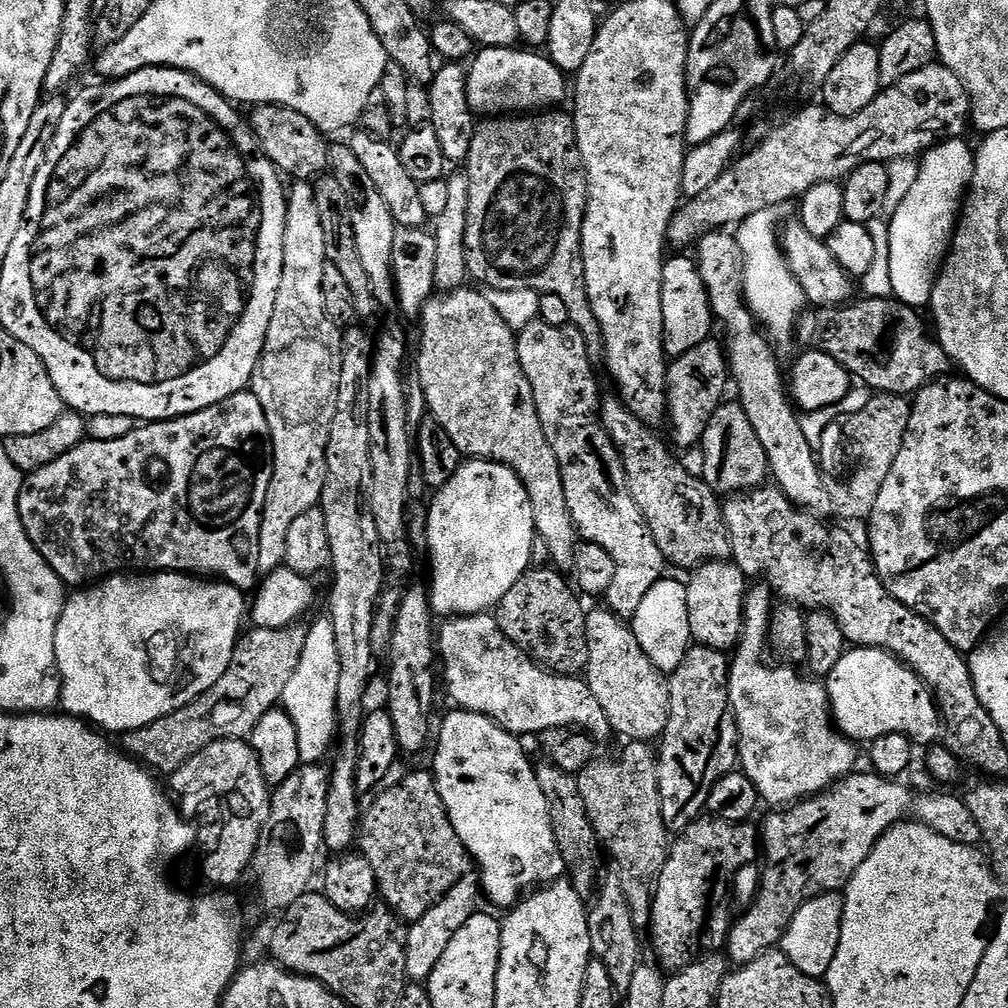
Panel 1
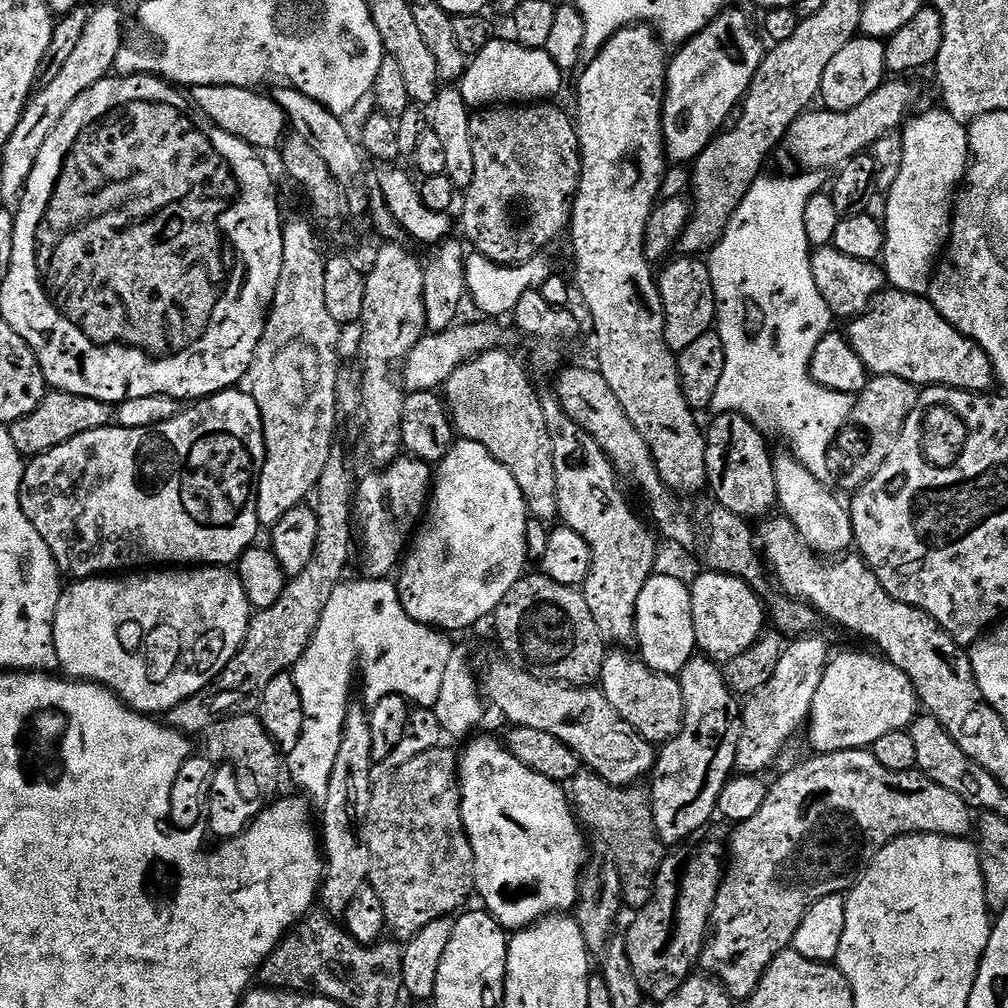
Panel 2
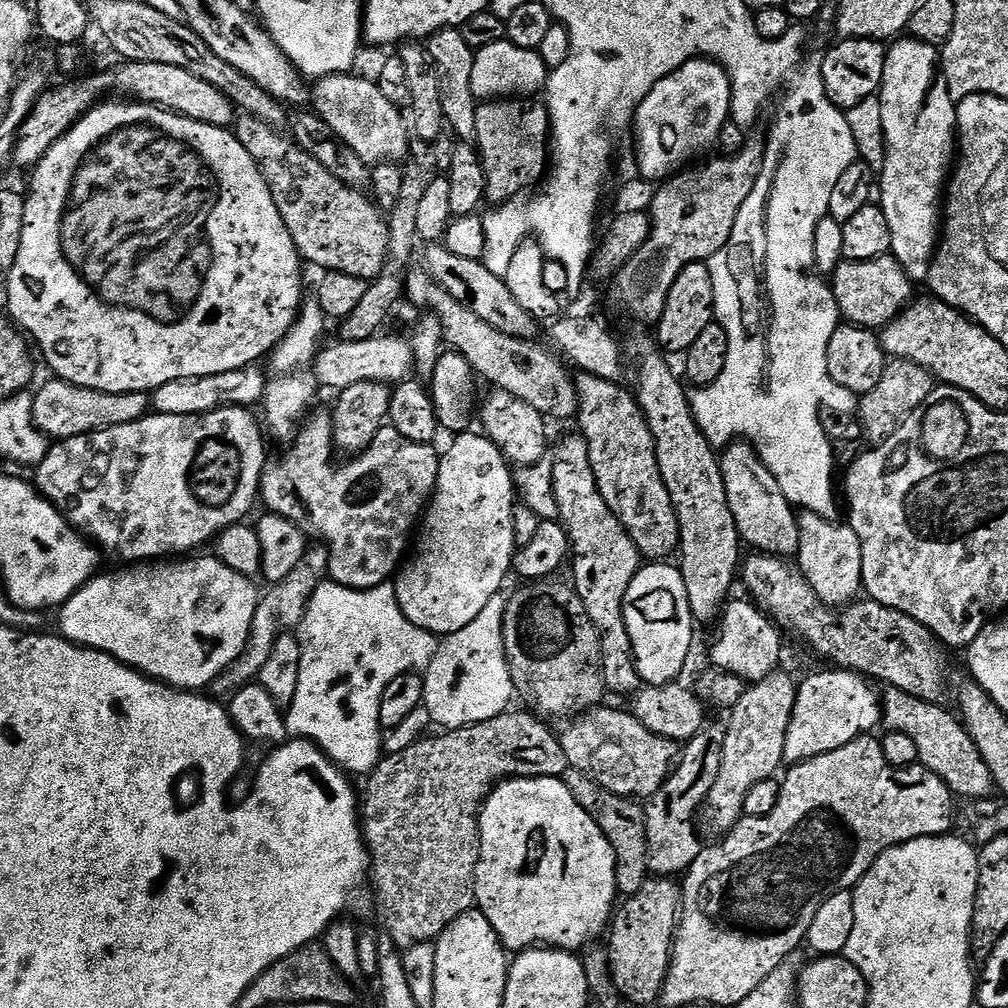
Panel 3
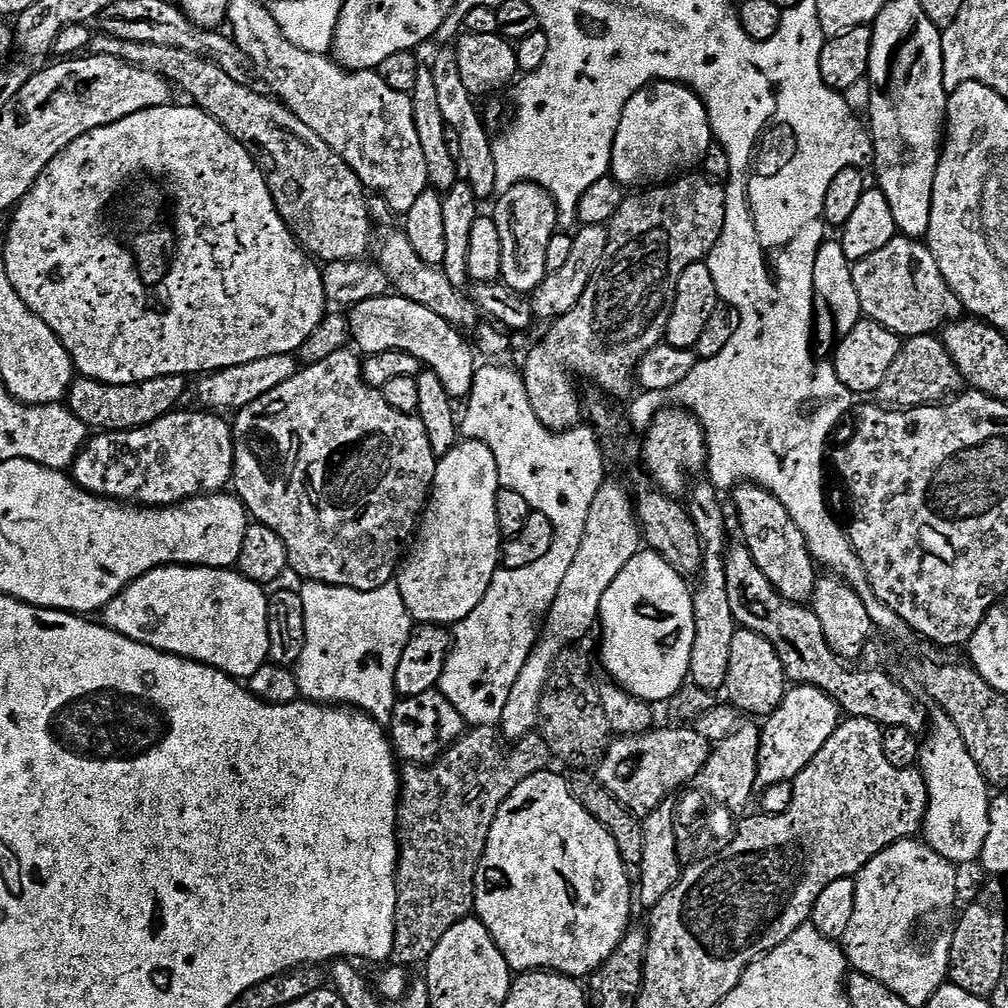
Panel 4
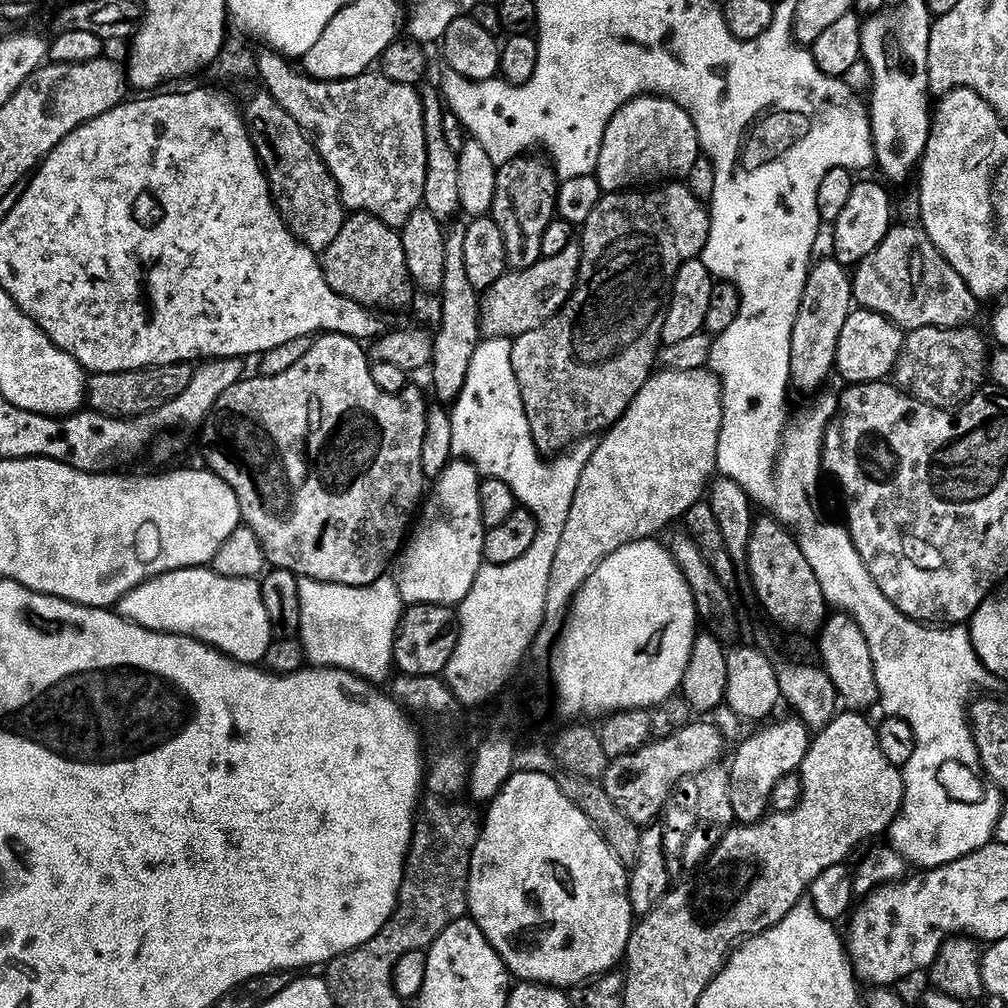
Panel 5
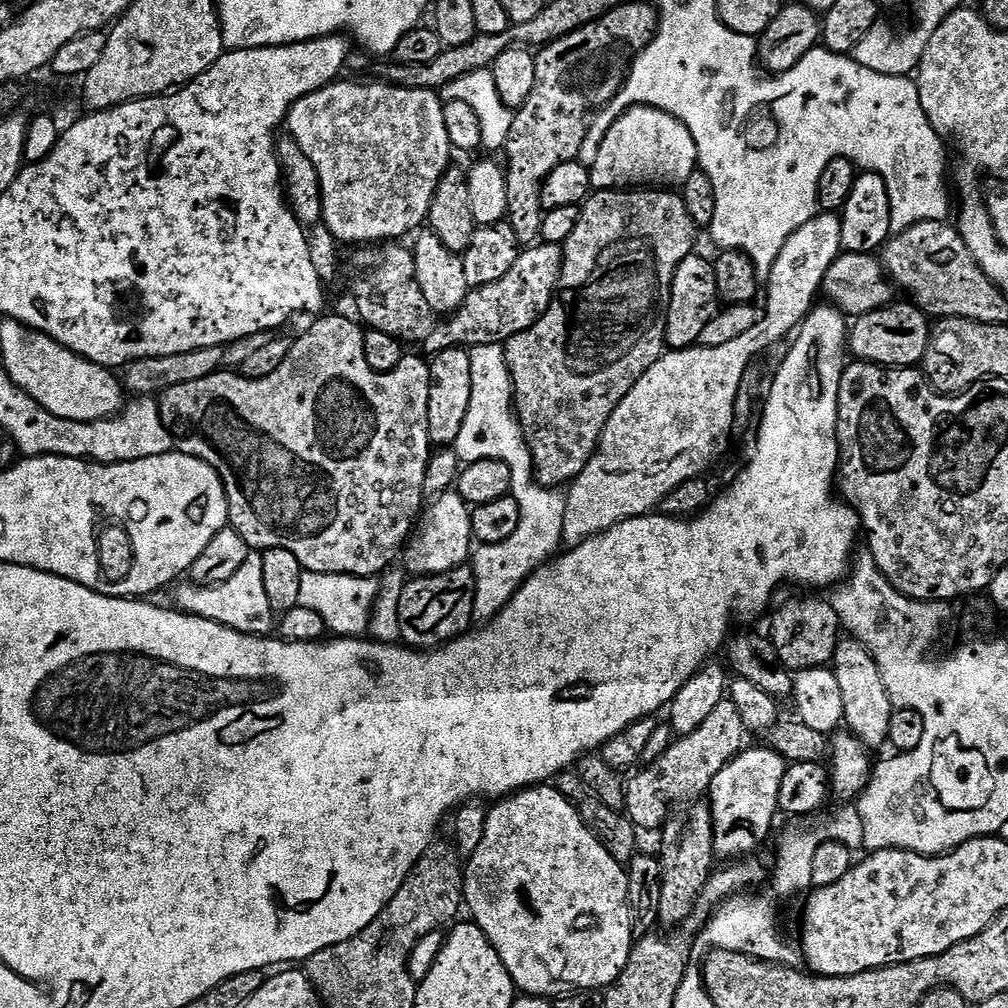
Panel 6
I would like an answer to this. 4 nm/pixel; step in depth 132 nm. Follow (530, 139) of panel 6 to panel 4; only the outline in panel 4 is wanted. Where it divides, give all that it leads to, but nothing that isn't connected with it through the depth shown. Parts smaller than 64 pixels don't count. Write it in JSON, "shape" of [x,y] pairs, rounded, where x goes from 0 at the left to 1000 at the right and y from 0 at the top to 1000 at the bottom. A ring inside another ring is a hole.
{"shape":[[[517,179],[495,191],[490,217],[494,233],[498,235],[498,264],[495,277],[501,278],[512,292],[520,292],[532,286],[545,271],[543,244],[549,233],[554,230],[554,211],[552,198],[537,183]]]}

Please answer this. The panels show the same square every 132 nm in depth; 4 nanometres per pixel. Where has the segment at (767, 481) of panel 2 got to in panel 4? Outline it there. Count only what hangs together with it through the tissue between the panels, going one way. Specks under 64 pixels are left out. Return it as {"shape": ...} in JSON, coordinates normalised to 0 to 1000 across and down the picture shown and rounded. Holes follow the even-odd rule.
{"shape":[[[749,478],[731,480],[725,492],[730,499],[734,528],[738,531],[735,532],[736,538],[743,544],[752,563],[779,593],[791,597],[805,596],[812,574],[812,560],[801,544],[796,526],[784,514],[780,502],[776,502],[770,491],[763,488],[757,480]]]}

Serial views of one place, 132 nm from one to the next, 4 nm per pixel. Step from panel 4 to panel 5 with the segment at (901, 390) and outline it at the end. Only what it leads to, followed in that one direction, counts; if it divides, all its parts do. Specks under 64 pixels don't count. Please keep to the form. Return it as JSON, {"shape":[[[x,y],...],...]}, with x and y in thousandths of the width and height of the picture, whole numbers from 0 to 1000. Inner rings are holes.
{"shape":[[[967,324],[955,325],[911,325],[900,330],[897,347],[887,366],[887,377],[896,388],[906,392],[918,401],[938,407],[955,403],[969,392],[972,380],[976,377],[976,341],[967,329]]]}

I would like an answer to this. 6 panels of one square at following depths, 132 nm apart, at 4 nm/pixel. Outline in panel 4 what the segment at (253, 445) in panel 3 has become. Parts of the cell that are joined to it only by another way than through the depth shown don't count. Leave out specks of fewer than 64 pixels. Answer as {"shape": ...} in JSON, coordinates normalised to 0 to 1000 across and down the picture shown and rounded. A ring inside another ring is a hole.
{"shape":[[[167,407],[164,408],[162,411],[156,412],[154,415],[148,416],[146,419],[140,420],[138,423],[128,423],[128,424],[120,424],[118,427],[103,427],[100,428],[98,431],[100,433],[95,433],[86,438],[82,441],[82,443],[79,444],[79,446],[75,449],[70,461],[69,461],[69,471],[72,476],[75,477],[76,480],[79,481],[79,483],[84,484],[86,488],[94,488],[96,491],[99,491],[104,494],[116,494],[119,495],[120,497],[123,498],[140,498],[142,501],[145,502],[166,502],[172,498],[178,497],[181,493],[183,494],[188,494],[192,492],[193,490],[214,490],[217,489],[219,486],[225,485],[222,483],[227,483],[229,474],[230,474],[230,459],[232,458],[232,446],[230,445],[230,423],[229,420],[224,416],[223,418],[221,417],[220,414],[221,412],[215,411],[213,408],[210,407],[198,407],[200,409],[175,409],[176,407]]]}

